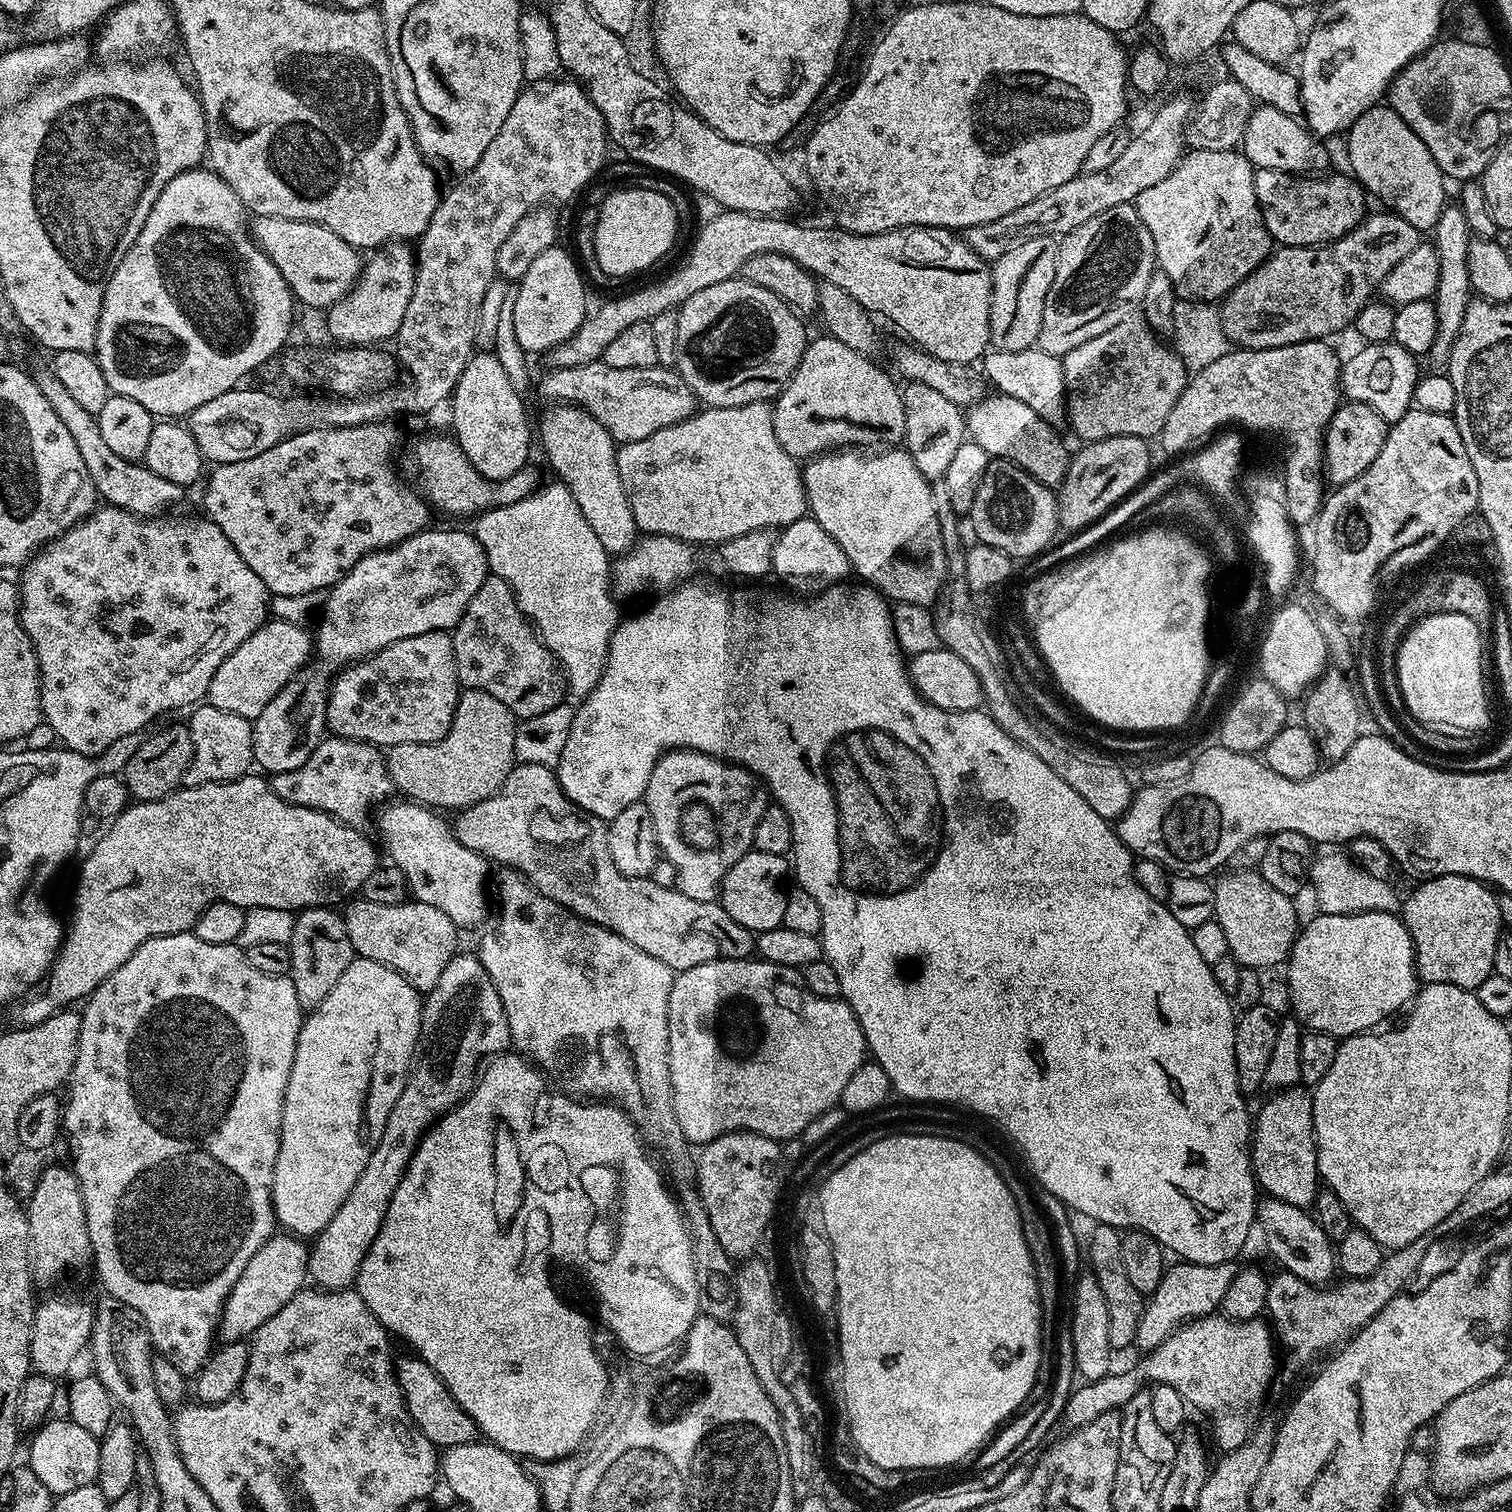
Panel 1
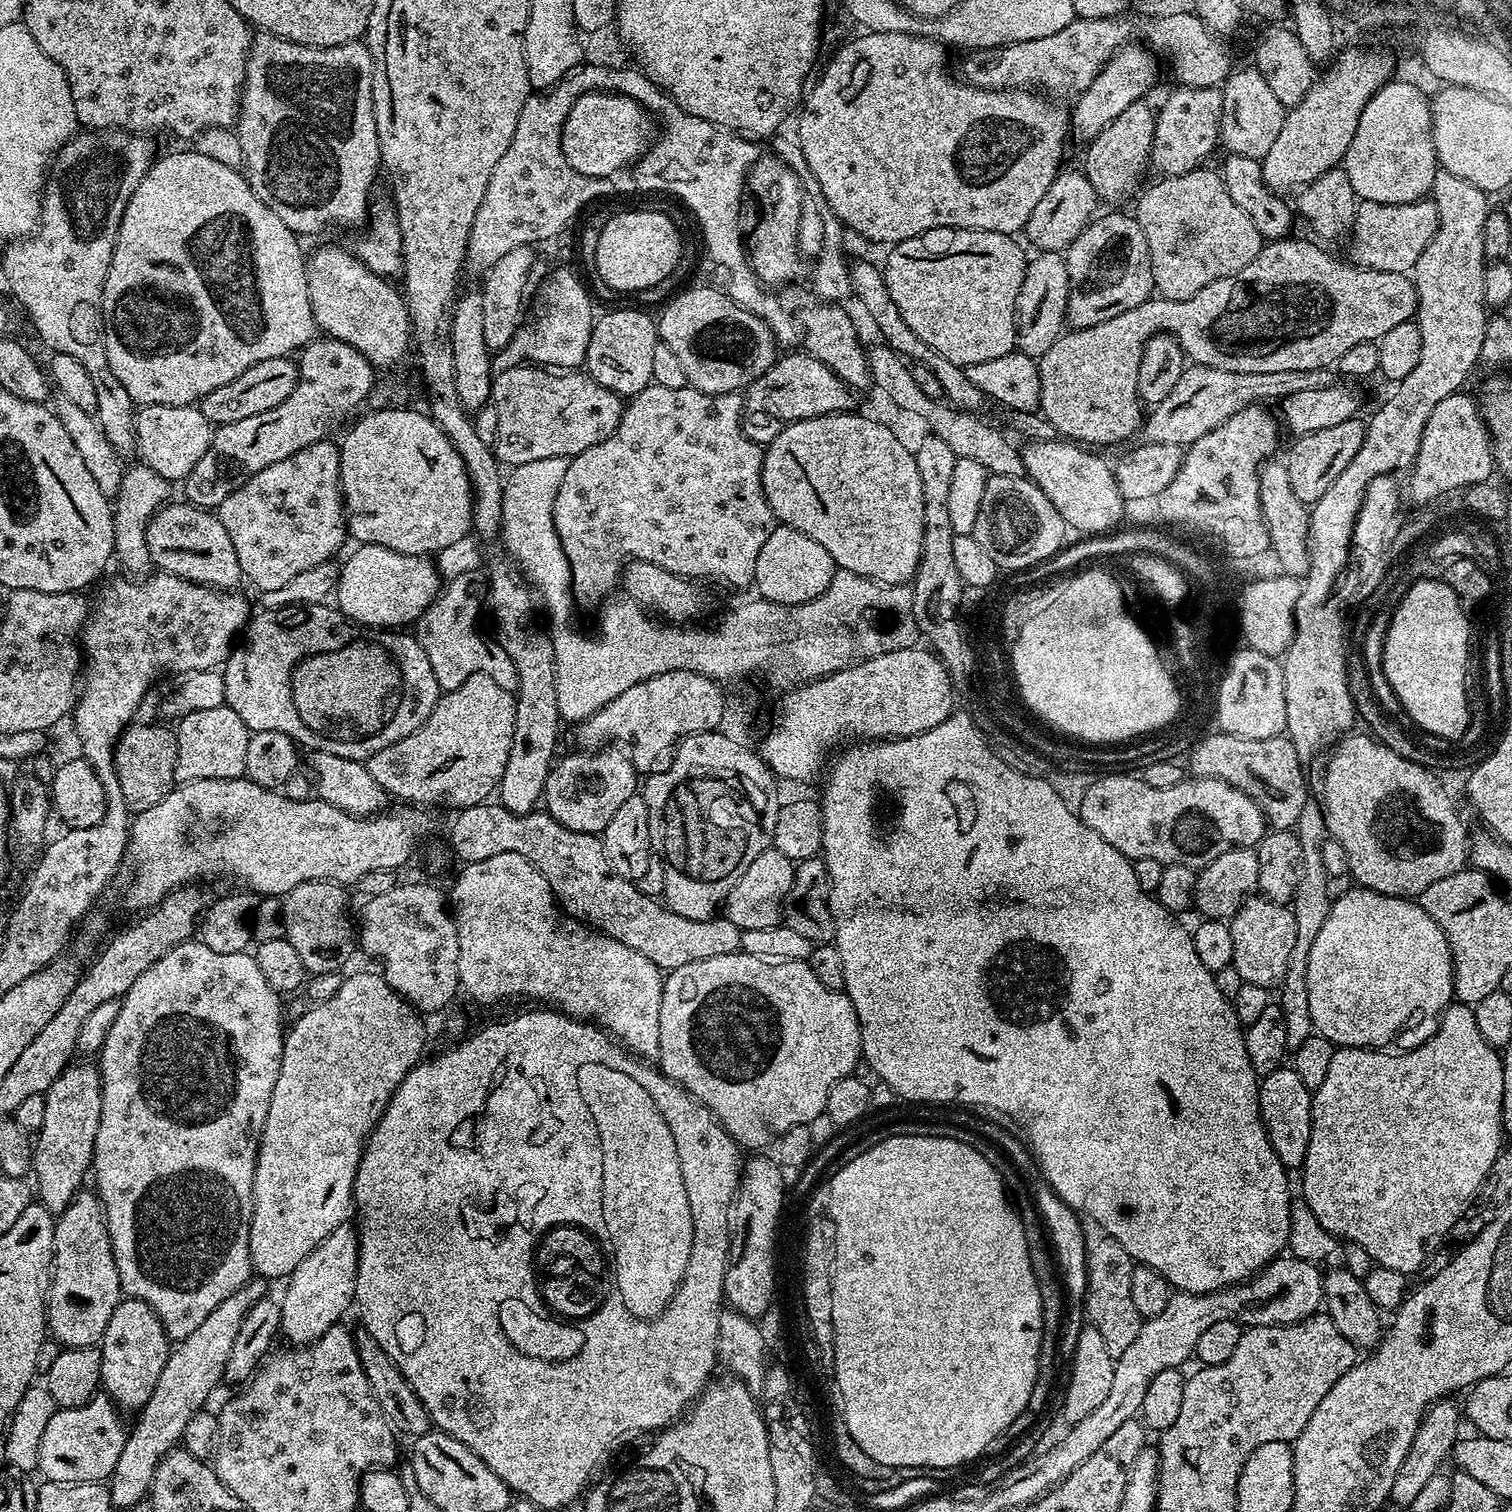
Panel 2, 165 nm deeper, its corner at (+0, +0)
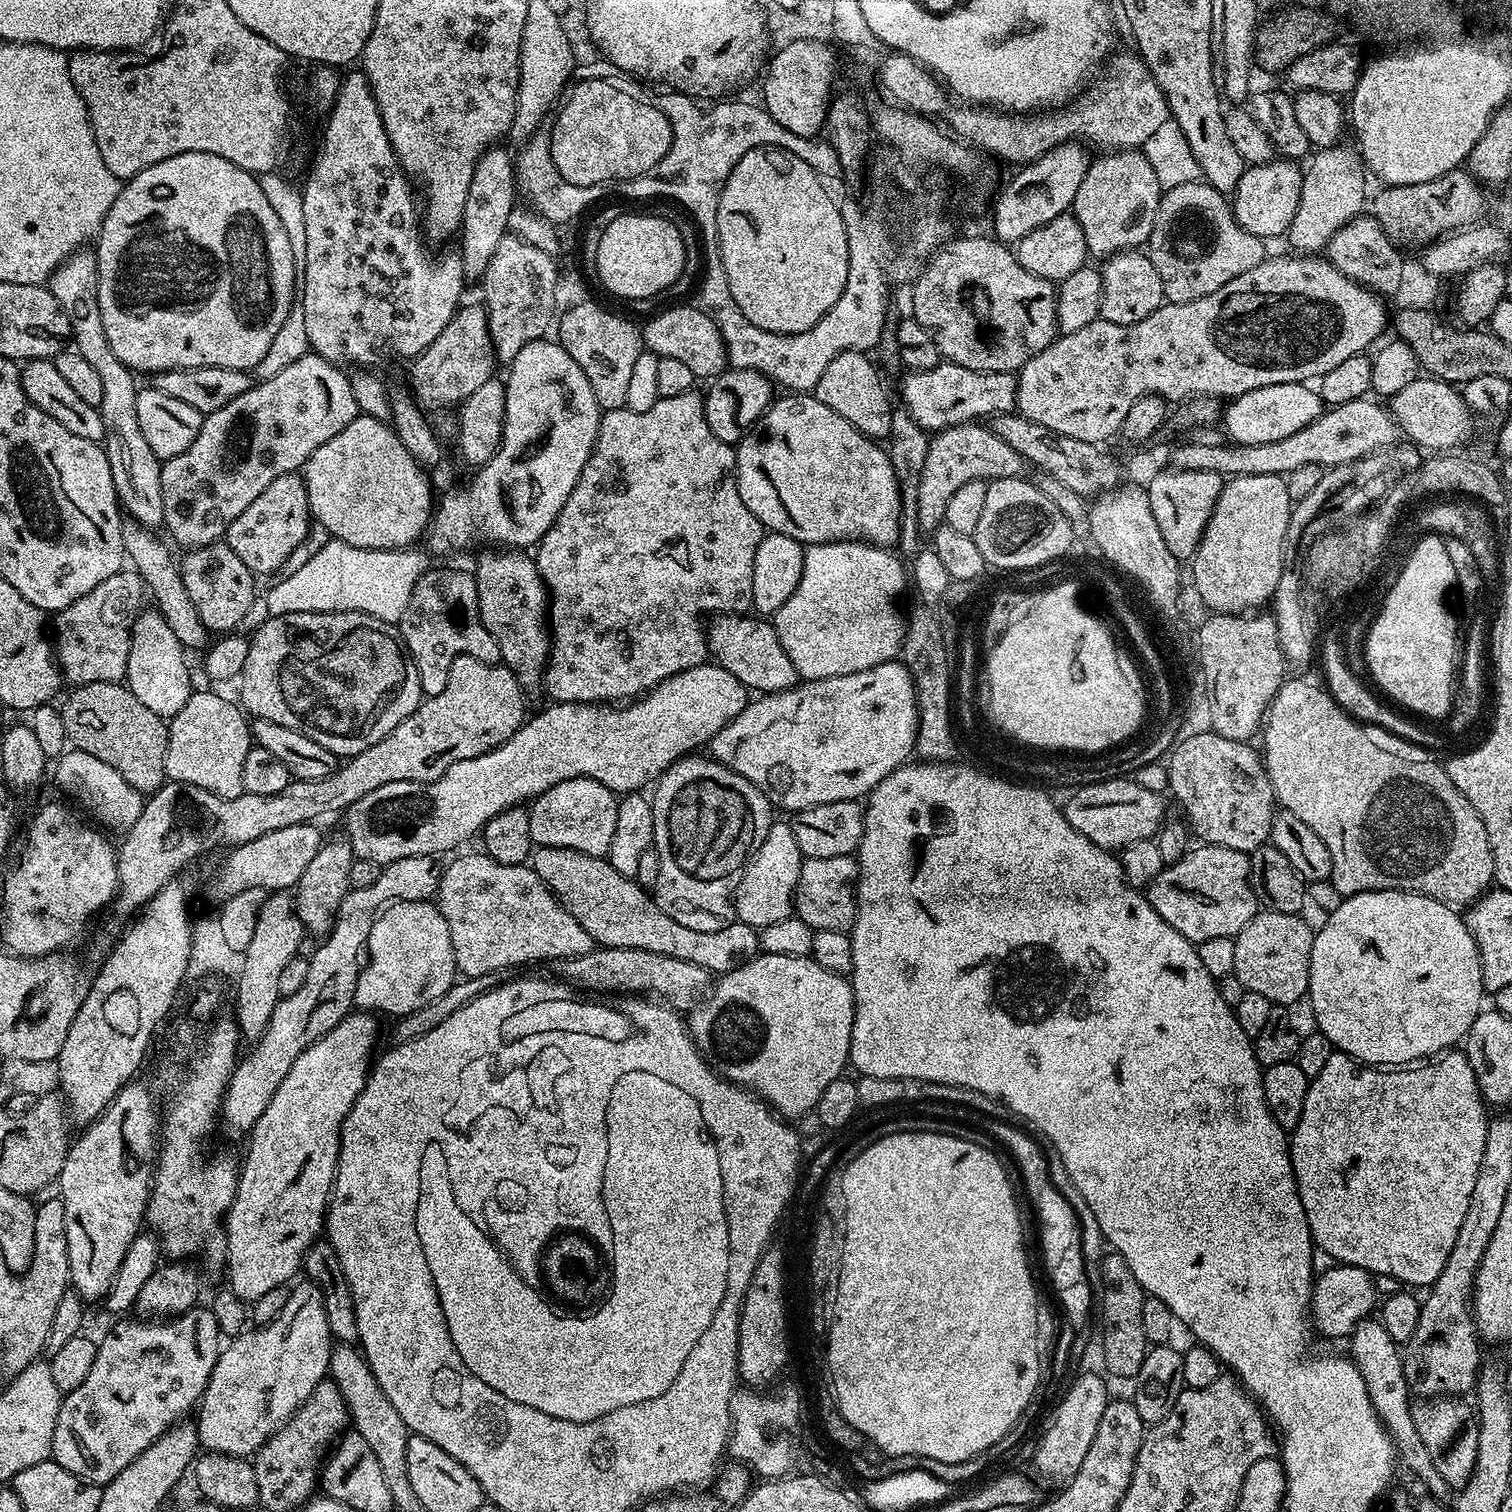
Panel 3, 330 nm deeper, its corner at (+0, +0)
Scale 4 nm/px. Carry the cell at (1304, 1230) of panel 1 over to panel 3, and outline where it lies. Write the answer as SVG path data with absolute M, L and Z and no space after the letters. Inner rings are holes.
M1376 1318L1366 1319L1358 1325L1351 1334L1350 1343L1352 1343L1350 1358L1358 1366L1362 1380L1366 1382L1372 1405L1392 1439L1402 1468L1404 1464L1405 1470L1412 1472L1408 1474L1426 1482L1430 1496L1446 1497L1445 1495L1449 1495L1450 1492L1448 1483L1442 1478L1442 1474L1438 1474L1438 1470L1434 1470L1434 1462L1430 1462L1430 1450L1426 1450L1426 1442L1422 1442L1422 1434L1418 1434L1418 1426L1414 1426L1412 1421L1414 1400L1410 1395L1408 1379L1404 1373L1401 1349L1390 1338L1390 1334L1386 1334L1386 1330Z

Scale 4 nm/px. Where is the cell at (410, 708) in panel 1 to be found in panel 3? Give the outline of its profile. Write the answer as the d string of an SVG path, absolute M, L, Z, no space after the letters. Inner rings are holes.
M291 612L281 616L268 616L265 621L265 624L256 633L251 633L248 642L248 653L246 654L246 666L238 677L238 685L240 684L240 697L238 697L238 700L249 717L265 720L266 722L278 722L278 726L290 726L290 730L298 730L298 734L306 734L306 738L310 738L310 742L318 742L318 746L326 746L326 750L330 750L337 758L347 758L356 756L362 750L382 742L382 738L386 738L386 734L390 734L390 730L394 730L394 726L398 726L398 722L410 718L410 714L414 714L416 707L421 704L424 691L418 682L418 666L414 666L414 658L408 653L408 647L404 644L403 638L400 636L399 627L396 624L387 624L370 614L362 614L361 612Z

